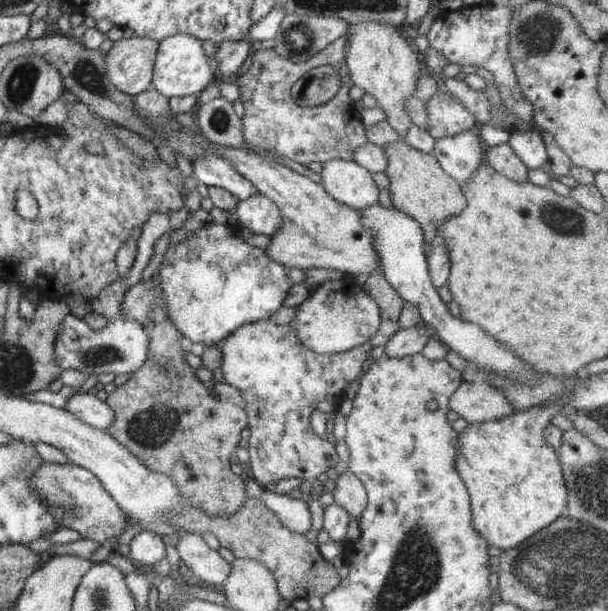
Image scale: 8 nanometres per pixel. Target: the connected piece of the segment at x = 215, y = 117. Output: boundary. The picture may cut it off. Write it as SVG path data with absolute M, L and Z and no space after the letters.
M221 97L209 100L199 106L195 117L204 137L216 145L246 147L242 135L242 118L233 110L232 102Z

